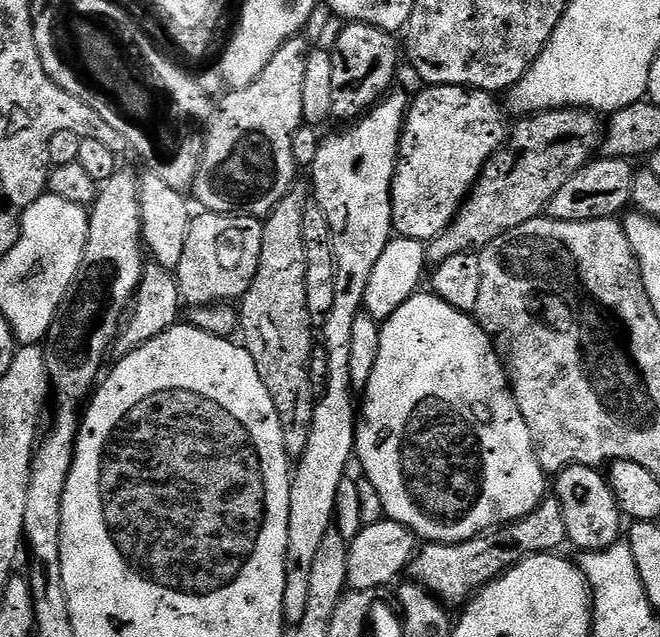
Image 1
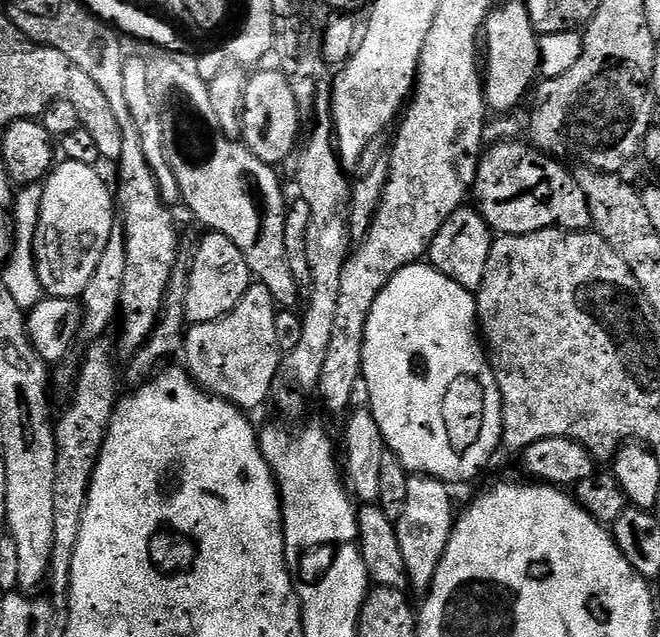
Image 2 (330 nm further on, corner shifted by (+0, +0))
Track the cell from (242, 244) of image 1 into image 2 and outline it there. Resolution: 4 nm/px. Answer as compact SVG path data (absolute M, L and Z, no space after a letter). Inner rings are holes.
M212 238L208 248L200 248L192 260L188 273L188 297L184 300L184 318L189 325L205 324L222 318L248 293L254 277L246 266L246 258L223 238Z

